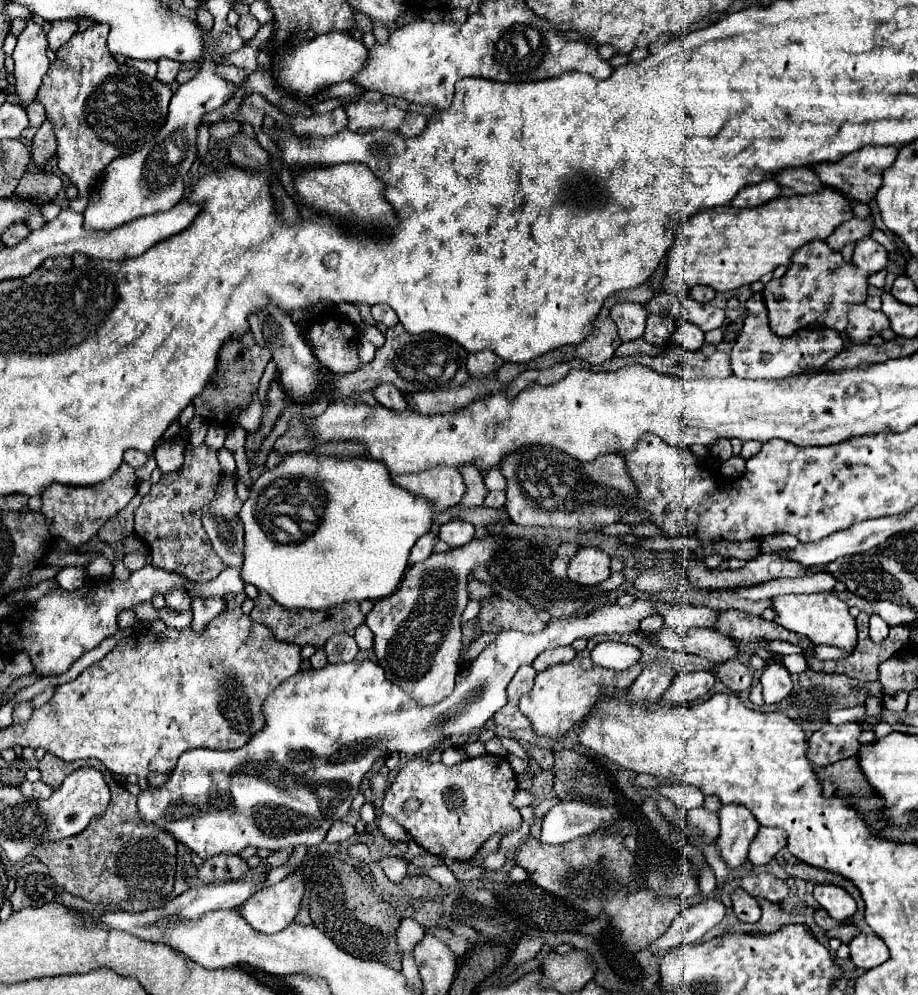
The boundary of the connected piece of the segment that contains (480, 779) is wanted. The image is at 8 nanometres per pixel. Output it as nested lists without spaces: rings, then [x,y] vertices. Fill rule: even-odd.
[[[485,754],[455,766],[415,756],[409,758],[395,776],[395,782],[383,798],[383,810],[393,816],[423,850],[441,858],[469,860],[489,836],[497,832],[509,834],[521,826],[521,814],[511,806],[515,790],[515,772],[503,756]],[[409,800],[417,800],[417,808],[405,808]]]

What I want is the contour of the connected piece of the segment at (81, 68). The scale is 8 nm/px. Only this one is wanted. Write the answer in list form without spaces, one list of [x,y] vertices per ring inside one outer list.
[[[93,24],[63,44],[37,92],[57,136],[59,170],[77,186],[79,196],[89,194],[92,182],[111,160],[157,136],[173,96],[171,88],[157,78],[117,64],[107,50],[107,32],[107,24]]]

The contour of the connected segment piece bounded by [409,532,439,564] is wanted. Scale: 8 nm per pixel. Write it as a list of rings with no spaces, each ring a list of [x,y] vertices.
[[[433,532],[423,534],[423,536],[417,540],[417,544],[413,546],[413,550],[411,550],[409,564],[421,562],[421,560],[425,560],[429,554],[433,554],[433,548],[435,548],[437,540],[439,540],[439,536],[437,536],[437,534],[433,534]]]

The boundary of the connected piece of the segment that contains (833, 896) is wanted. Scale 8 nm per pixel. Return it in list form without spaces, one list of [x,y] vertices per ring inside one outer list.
[[[815,884],[813,890],[815,900],[835,918],[835,920],[845,920],[851,918],[857,910],[855,900],[851,898],[851,894],[841,888],[841,886],[833,886],[833,884]]]

